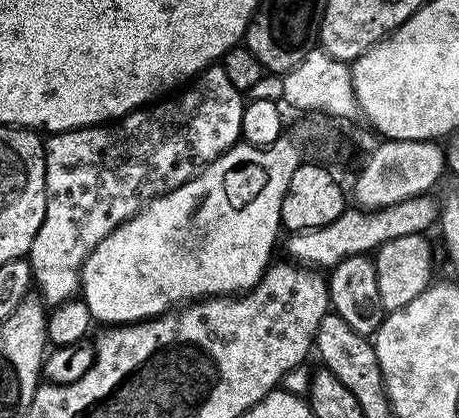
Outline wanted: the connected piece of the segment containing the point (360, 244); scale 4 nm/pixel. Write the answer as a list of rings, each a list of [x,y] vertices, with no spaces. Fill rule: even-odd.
[[[433,195],[403,199],[391,207],[364,210],[360,207],[346,208],[345,212],[327,227],[315,227],[307,231],[289,233],[285,249],[290,262],[312,267],[317,271],[328,271],[351,255],[372,254],[391,239],[403,239],[403,235],[428,234],[428,229],[438,224],[439,201]]]

